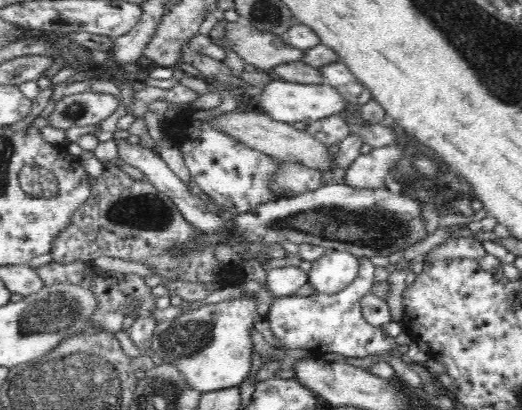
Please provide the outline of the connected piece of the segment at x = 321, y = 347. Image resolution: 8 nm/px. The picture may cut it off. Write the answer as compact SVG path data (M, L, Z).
M360 257L359 271L357 277L344 287L339 293L327 295L317 293L306 297L289 296L275 297L273 305L270 307L269 314L265 317L271 324L273 336L280 340L280 348L286 349L303 349L314 354L324 355L327 353L336 353L344 357L350 358L365 358L367 356L387 355L388 352L399 350L399 345L395 342L395 338L387 337L383 333L383 329L370 325L365 320L363 312L361 312L360 299L370 291L373 279L375 265L368 257Z

